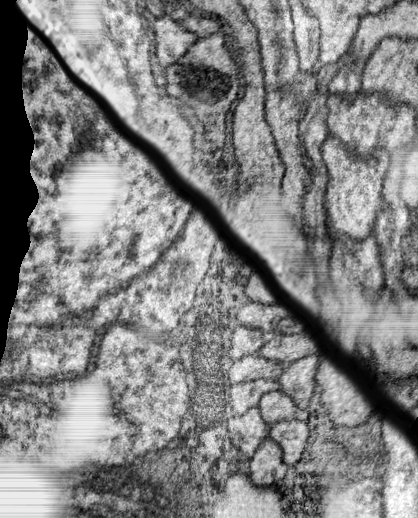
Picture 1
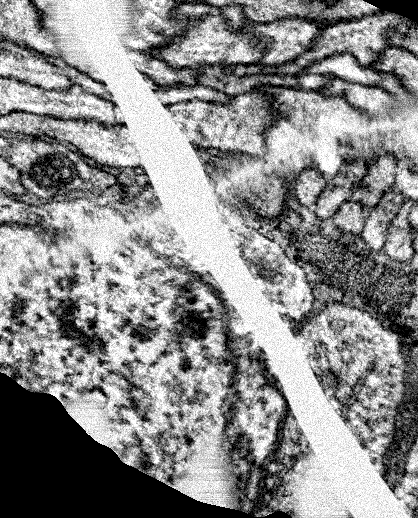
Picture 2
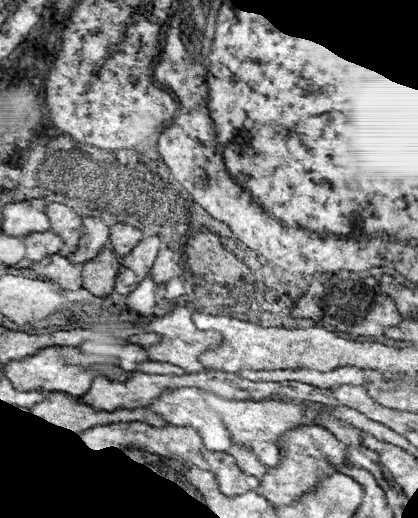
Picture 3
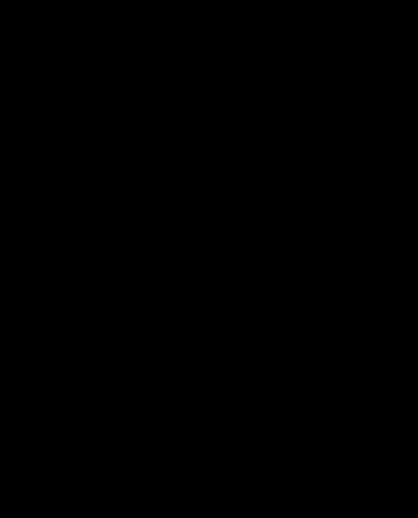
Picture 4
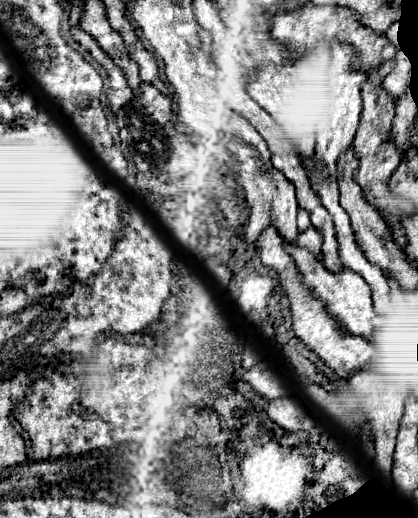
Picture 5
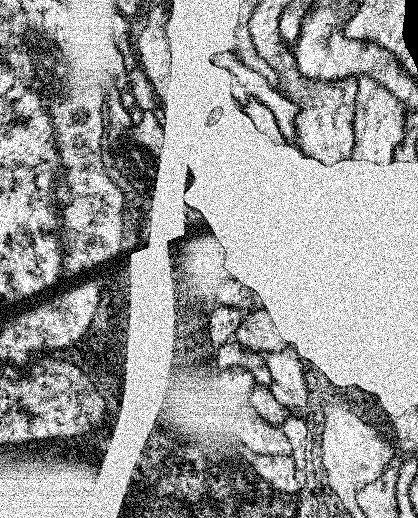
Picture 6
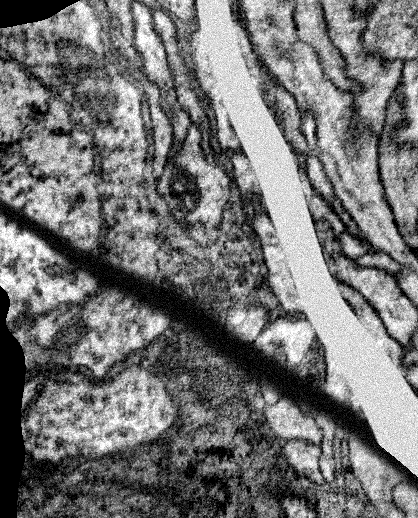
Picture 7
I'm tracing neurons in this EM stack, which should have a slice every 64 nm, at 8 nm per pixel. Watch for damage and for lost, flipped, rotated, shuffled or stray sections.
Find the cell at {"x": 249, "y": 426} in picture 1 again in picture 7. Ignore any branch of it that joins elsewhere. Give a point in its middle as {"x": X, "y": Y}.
{"x": 287, "y": 419}

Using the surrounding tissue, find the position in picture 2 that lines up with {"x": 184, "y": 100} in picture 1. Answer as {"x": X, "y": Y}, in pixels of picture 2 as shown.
{"x": 55, "y": 186}

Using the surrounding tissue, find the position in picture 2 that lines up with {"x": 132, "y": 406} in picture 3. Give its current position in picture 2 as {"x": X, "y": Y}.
{"x": 326, "y": 33}

